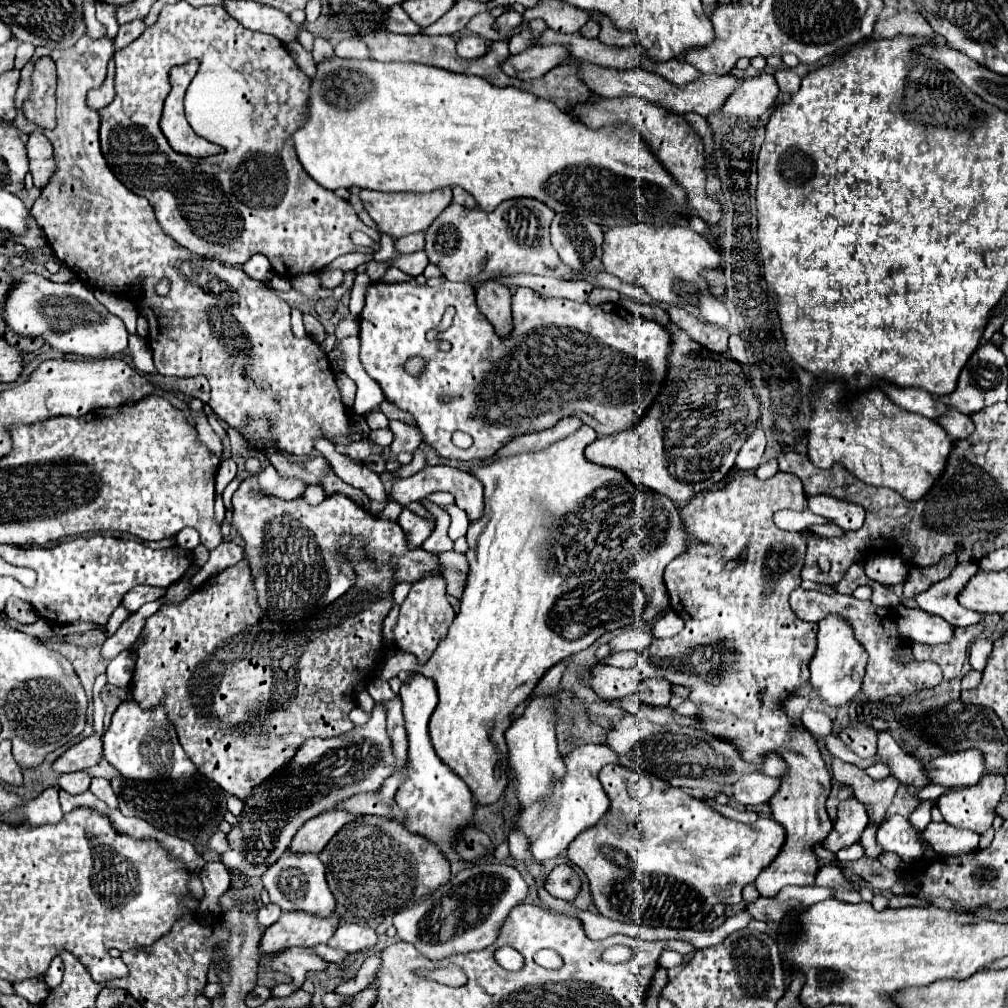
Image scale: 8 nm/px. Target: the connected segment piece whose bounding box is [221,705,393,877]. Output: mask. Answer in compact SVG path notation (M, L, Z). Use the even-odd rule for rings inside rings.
M377 705L365 725L355 725L339 737L307 739L281 771L263 779L243 801L243 811L227 833L229 849L221 853L221 863L247 877L259 877L289 849L291 839L305 821L353 795L377 791L383 779L391 775L393 763L383 721L385 713Z

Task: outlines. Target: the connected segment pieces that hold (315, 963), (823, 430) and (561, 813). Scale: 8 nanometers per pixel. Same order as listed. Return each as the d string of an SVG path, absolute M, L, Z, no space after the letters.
M289 947L285 951L277 951L273 955L267 955L267 953L263 955L259 951L257 961L259 961L259 967L263 967L265 971L281 971L281 973L293 977L291 985L275 985L271 989L273 999L289 997L295 991L299 991L299 987L305 981L307 971L323 971L327 967L327 961L317 957L311 949L303 949L303 947Z
M831 383L819 389L811 399L811 463L815 463L815 467L821 469L831 469L833 465L841 463L847 473L851 473L855 479L867 485L891 487L911 503L923 499L947 467L947 459L953 449L953 441L947 435L947 431L937 421L901 409L881 389L865 391L847 407L839 407L837 399L839 389L831 387Z
M579 745L575 747L567 757L567 775L555 785L555 791L551 795L551 799L547 799L547 803L535 803L535 807L527 807L527 811L521 809L521 819L519 819L519 825L523 829L523 833L527 835L529 839L529 847L531 847L531 853L535 859L553 859L557 857L559 853L563 853L569 843L579 835L583 833L585 829L597 825L597 821L605 815L605 811L609 809L609 799L597 779L597 773L601 771L601 767L605 767L607 763L613 763L613 761L619 761L619 755L615 751L611 751L611 747L607 745Z

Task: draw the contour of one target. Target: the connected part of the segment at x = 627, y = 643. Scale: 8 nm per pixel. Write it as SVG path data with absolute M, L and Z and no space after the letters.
M631 629L631 631L625 631L617 637L613 637L609 641L609 647L611 647L611 653L619 653L619 651L625 651L625 649L643 651L643 647L647 647L651 641L653 641L653 635L649 631Z

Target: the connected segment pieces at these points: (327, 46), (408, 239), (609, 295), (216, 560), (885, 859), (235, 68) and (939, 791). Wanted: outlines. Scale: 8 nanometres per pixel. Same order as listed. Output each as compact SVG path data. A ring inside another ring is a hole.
M315 37L315 45L317 45L317 49L313 49L311 53L313 53L313 59L315 59L317 63L323 61L325 57L331 57L331 55L333 55L333 47L331 47L331 43L329 43L327 39Z
M425 233L405 235L405 237L401 237L401 239L395 241L395 249L399 253L415 253L415 251L421 251L423 249L423 239L425 239Z
M595 289L591 291L589 295L589 303L591 305L599 305L599 303L605 303L605 301L619 301L619 293L617 291L609 291L609 289Z
M226 519L221 525L221 532L223 535L222 542L217 546L217 549L209 555L207 563L199 569L199 573L191 579L191 590L197 589L201 583L205 583L207 579L211 579L217 571L223 571L225 567L238 563L241 560L243 553L243 547L235 545L234 542L226 541L227 535L229 535L229 521Z
M891 852L881 853L881 855L878 857L878 860L884 867L890 870L896 870L901 864L901 859L899 856Z
M177 1L173 5L165 5L159 13L159 19L147 27L143 31L143 35L139 39L135 39L133 43L129 43L127 47L123 49L117 49L115 55L115 99L103 107L99 113L101 113L101 151L103 151L103 157L107 163L111 163L111 171L115 173L115 177L127 187L131 189L133 193L145 197L151 207L155 209L155 215L157 215L157 221L159 225L163 227L163 231L173 237L179 245L187 247L189 251L193 251L195 255L201 255L201 257L207 257L207 259L217 259L225 265L243 265L251 255L255 253L261 253L261 255L267 255L271 267L275 273L279 275L285 275L285 279L293 279L295 275L301 275L301 273L315 273L315 271L321 271L323 267L327 267L333 259L345 255L345 253L373 253L371 247L359 247L359 245L353 245L351 241L351 233L353 231L363 231L367 233L373 241L379 241L379 233L371 227L367 227L359 217L357 213L353 211L353 207L349 205L349 201L345 199L339 199L333 191L327 191L323 187L319 187L301 167L301 163L297 161L297 155L295 155L295 149L293 149L293 143L291 143L291 135L295 129L299 129L303 125L303 115L305 115L305 103L307 103L307 95L309 95L309 77L297 67L297 63L291 59L291 55L287 53L285 45L273 37L273 35L265 35L265 33L259 33L259 31L251 31L251 29L245 29L237 19L233 19L223 7L191 7L187 1ZM191 59L197 59L199 61L199 73L195 75L195 79L191 81L189 85L189 121L191 121L191 127L197 135L209 139L211 143L217 143L225 149L223 155L213 155L213 157L203 157L203 159L197 159L197 157L191 157L191 155L181 155L177 151L173 151L173 147L169 145L169 141L165 139L161 127L159 127L159 121L161 121L161 111L163 111L163 101L167 97L167 93L171 91L171 83L169 83L169 71L177 65L185 65L189 63ZM199 165L205 167L207 173L201 173L199 171Z
M925 785L923 791L917 795L919 801L937 801L939 795L943 795L943 791L947 791L945 787L939 787L939 785Z

